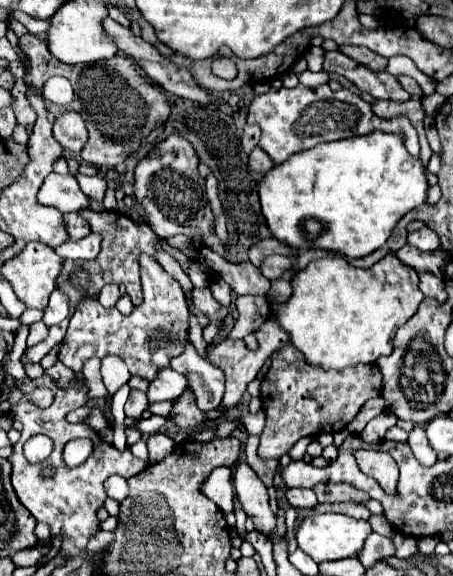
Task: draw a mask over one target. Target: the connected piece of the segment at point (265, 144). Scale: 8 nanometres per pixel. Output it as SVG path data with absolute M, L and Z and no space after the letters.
M327 83L319 85L317 89L309 89L303 85L297 85L293 89L281 87L277 91L263 93L253 99L247 111L247 123L257 123L261 127L261 139L259 147L273 159L275 165L281 165L287 155L293 155L297 151L305 151L315 147L323 141L339 141L345 137L359 137L369 135L373 131L393 131L405 135L405 147L413 155L419 155L419 141L417 133L411 127L411 123L405 117L395 117L391 121L385 121L377 117L367 101L363 101L359 95L353 95L347 89L333 91Z

